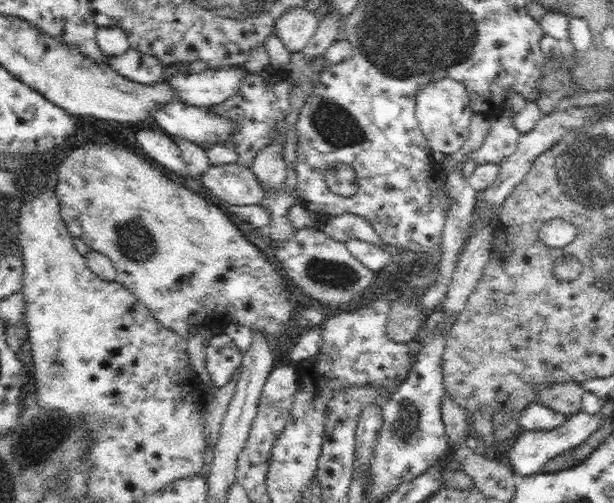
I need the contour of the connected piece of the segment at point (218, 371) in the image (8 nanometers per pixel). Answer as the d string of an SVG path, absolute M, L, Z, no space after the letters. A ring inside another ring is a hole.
M225 332L217 334L206 344L206 366L215 388L228 384L230 376L242 362L243 353Z

